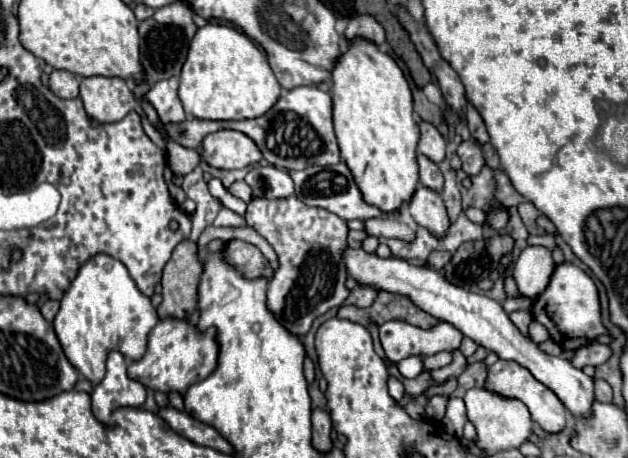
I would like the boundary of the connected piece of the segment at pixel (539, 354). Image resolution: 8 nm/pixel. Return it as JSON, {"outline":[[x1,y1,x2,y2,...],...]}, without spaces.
{"outline":[[348,248,346,264,348,264,350,276,354,276,360,284,368,284,378,290,404,294,410,300,414,300,414,304,418,304,418,308,422,308,424,312,432,314,438,320,454,324,476,344,496,352,498,358,516,360,518,364,526,366,534,374,536,380,546,384,562,400,562,404,570,410,572,416,590,414,590,404,594,402,594,380,590,376,586,376,582,370,574,368,568,360,548,356,542,350,538,350,538,346,532,340,522,336,518,332,518,328,514,328,514,324,510,324,508,314,496,300,482,296,482,294,466,292,464,288,458,288,458,286,446,282,442,272,438,272,438,270,430,270,428,266,416,268,398,258,380,258,376,254,368,254,364,250]]}

